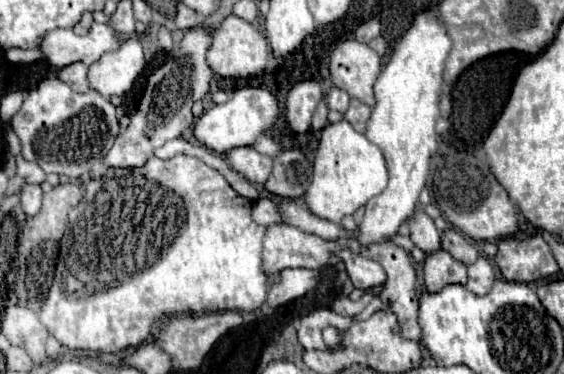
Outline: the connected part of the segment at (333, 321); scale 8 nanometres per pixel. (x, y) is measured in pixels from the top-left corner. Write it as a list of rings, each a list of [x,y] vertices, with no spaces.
[[[315,310],[311,314],[307,314],[303,320],[301,320],[301,328],[299,328],[299,342],[305,350],[329,350],[321,332],[323,328],[327,326],[333,326],[339,330],[339,334],[343,334],[347,328],[349,328],[351,320],[349,318],[343,318],[341,314],[335,314],[333,310]]]

